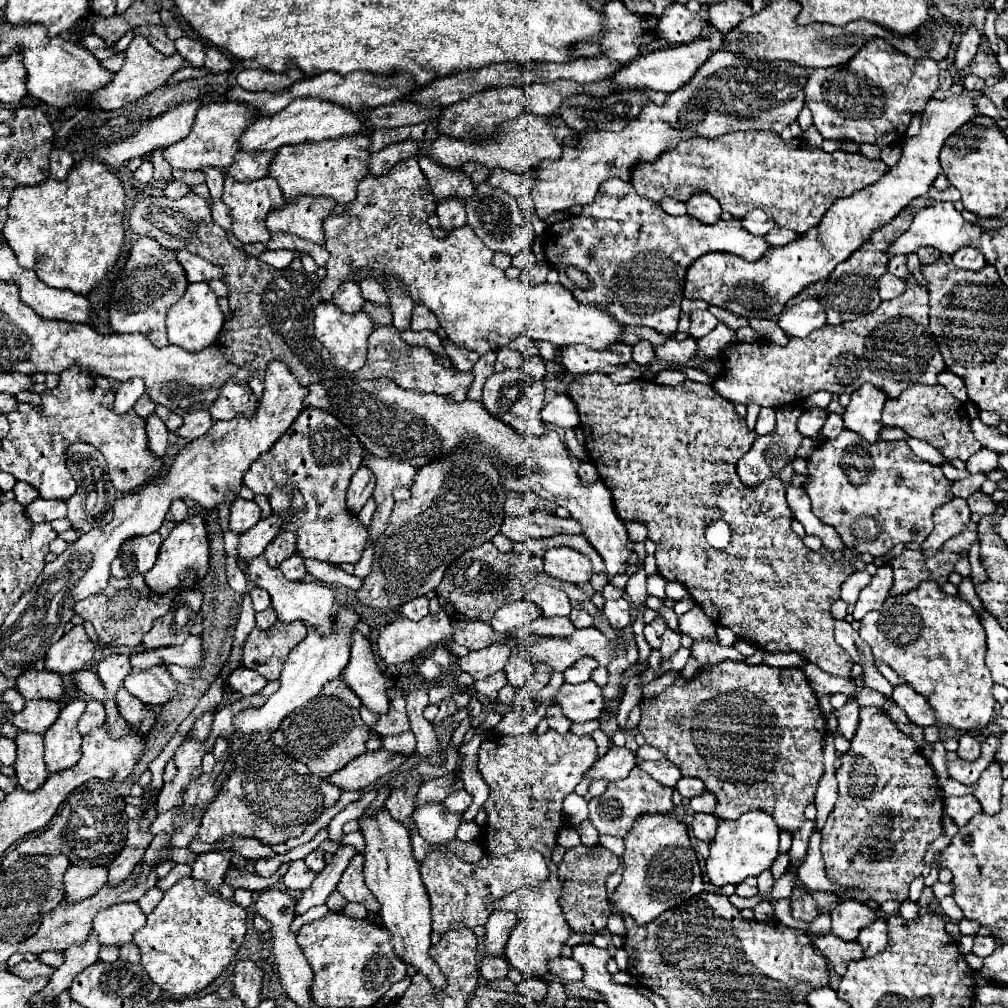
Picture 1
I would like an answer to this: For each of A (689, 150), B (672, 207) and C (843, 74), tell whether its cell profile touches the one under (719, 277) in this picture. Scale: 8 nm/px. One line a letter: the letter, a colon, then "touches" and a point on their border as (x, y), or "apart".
A: touches (842, 197)
B: apart
C: touches (925, 106)

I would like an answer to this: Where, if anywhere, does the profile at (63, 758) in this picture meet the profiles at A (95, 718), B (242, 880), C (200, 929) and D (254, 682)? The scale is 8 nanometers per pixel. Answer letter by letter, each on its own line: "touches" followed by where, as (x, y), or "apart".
A: touches (79, 718)
B: apart
C: apart
D: apart

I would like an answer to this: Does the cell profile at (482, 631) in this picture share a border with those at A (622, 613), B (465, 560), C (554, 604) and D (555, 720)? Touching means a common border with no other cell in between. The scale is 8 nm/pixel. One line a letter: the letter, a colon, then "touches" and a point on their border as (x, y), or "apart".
A: apart
B: touches (471, 620)
C: apart
D: apart

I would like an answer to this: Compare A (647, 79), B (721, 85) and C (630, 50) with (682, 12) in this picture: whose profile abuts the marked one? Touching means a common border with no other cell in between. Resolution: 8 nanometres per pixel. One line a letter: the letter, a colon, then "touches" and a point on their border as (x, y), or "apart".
A: touches (686, 43)
B: apart
C: touches (656, 27)

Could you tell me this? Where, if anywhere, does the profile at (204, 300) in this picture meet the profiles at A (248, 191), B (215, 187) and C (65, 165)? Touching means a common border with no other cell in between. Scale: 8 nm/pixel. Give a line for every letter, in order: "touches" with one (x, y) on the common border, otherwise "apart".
A: apart
B: apart
C: apart

